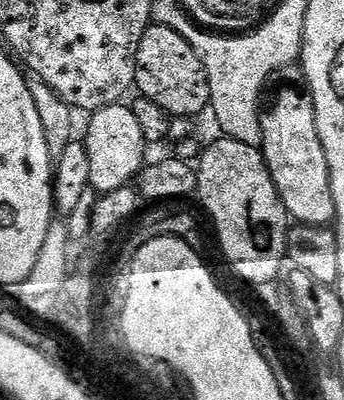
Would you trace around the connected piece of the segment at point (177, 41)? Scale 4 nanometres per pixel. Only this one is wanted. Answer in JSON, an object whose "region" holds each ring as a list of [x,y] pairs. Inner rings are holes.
{"region":[[[149,25],[136,53],[135,89],[173,119],[188,118],[209,109],[212,97],[204,62],[194,48],[169,26]]]}

